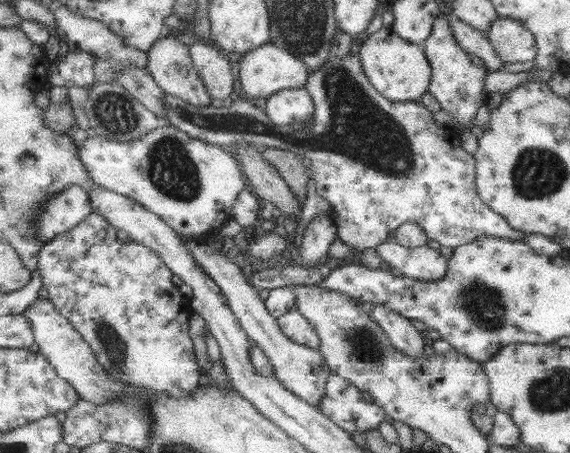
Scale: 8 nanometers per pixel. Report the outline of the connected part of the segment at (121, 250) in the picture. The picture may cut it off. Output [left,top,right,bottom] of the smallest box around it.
[39,213,202,397]

